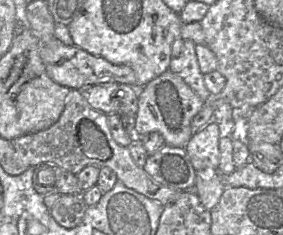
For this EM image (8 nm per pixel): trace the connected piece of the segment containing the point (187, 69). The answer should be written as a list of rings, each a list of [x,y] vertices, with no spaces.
[[[184,40],[180,54],[170,60],[167,71],[179,77],[201,102],[208,100],[209,93],[203,84],[192,41]]]

